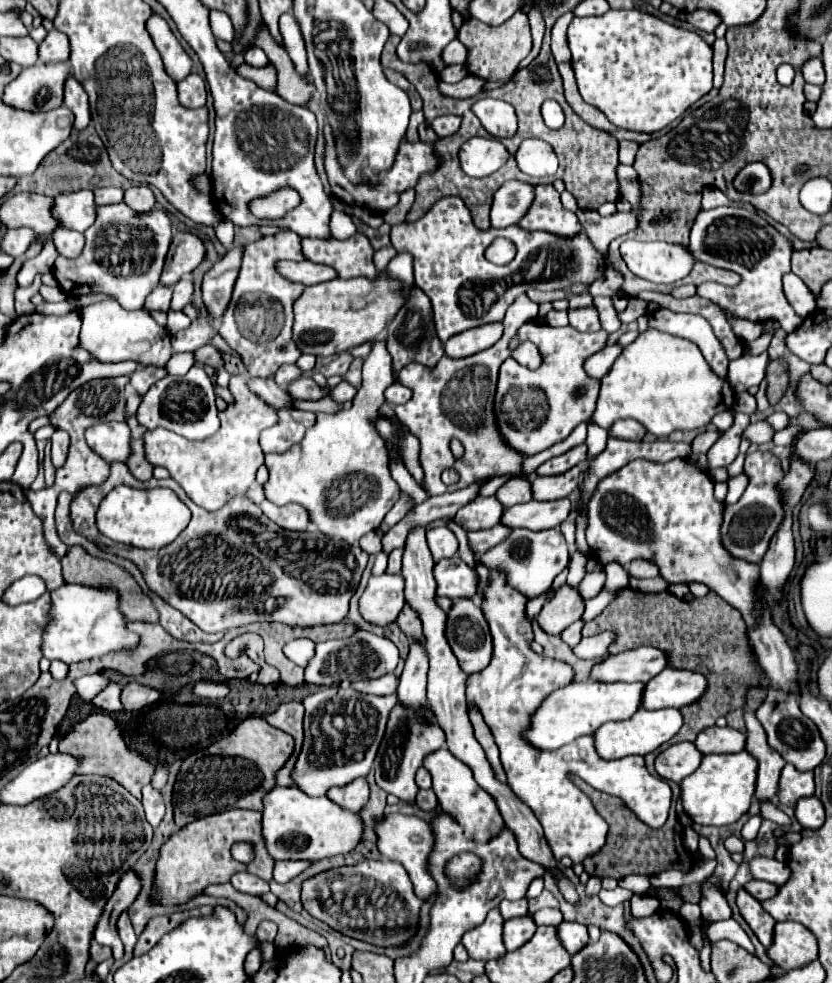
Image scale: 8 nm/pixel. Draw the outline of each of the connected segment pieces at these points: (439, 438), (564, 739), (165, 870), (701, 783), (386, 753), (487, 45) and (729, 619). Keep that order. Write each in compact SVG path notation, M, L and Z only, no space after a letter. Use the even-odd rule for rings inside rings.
M519 294L503 318L505 330L501 340L495 342L489 350L483 350L479 354L473 354L461 360L451 360L443 356L433 368L423 366L419 362L411 362L403 366L403 370L399 372L399 382L407 384L413 390L413 398L407 404L395 406L393 410L399 422L403 422L409 428L409 432L421 442L419 462L423 468L423 490L429 496L461 490L463 486L471 486L475 482L491 480L495 476L505 476L505 474L513 474L517 478L533 476L529 472L523 472L525 456L503 440L493 406L495 406L499 366L507 356L513 356L521 365L532 370L542 363L538 348L530 341L519 345L519 348L513 352L509 350L509 340L517 332L517 328L523 322L533 320L535 316L537 316L537 304L531 302L527 294ZM453 438L459 438L461 444L465 446L465 454L461 460L455 460L451 454L449 444ZM447 468L453 468L459 472L461 476L459 484L445 486L441 482L441 472Z
M571 682L551 692L537 710L529 716L529 726L523 740L539 750L561 748L579 736L593 734L601 724L611 720L625 720L639 708L639 698L645 684L603 684L603 682Z
M227 810L227 812L199 818L183 826L179 832L171 834L169 840L159 850L155 876L153 876L153 888L151 888L151 900L163 906L187 904L193 896L201 894L209 884L229 882L229 878L235 872L255 872L255 876L269 882L275 862L263 846L263 838L259 834L259 822L261 822L261 812ZM241 840L253 844L255 858L249 864L237 862L231 856L231 846Z
M709 754L703 756L699 768L681 780L681 804L695 824L729 826L735 824L751 806L755 792L755 758L751 754Z
M397 704L395 710L391 712L391 718L387 722L387 732L383 736L383 742L379 746L373 764L377 786L389 794L395 794L405 804L415 800L415 794L419 790L415 784L415 770L421 766L425 754L441 748L443 744L445 744L443 732L439 730L439 726L435 726L435 722L431 722L431 726L419 726L419 722L415 722L415 718L411 718L411 714L407 714L407 710L403 710Z
M517 10L509 22L493 28L475 18L469 18L463 22L459 30L459 40L461 44L467 46L467 70L473 74L479 74L479 77L496 81L507 80L507 74L513 74L519 66L519 62L529 54L531 50L531 33L527 14L523 10Z
M631 588L617 590L615 600L591 622L587 622L581 630L583 636L595 636L601 632L613 632L615 640L609 646L609 654L619 654L623 650L639 648L639 646L655 646L667 654L667 662L673 668L693 670L705 676L707 690L705 694L689 706L679 708L683 714L683 726L675 738L667 744L675 742L693 742L703 728L715 724L719 716L725 716L731 710L743 706L745 690L751 686L759 686L765 676L759 668L757 660L751 656L751 646L747 638L747 626L737 608L727 604L719 594L709 590L707 596L685 602L675 598L673 594L655 592L635 592Z

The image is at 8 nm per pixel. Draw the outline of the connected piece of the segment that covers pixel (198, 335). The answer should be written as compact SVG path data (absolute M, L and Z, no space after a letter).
M199 316L199 320L191 322L187 330L181 330L171 338L171 346L173 352L195 352L213 336L215 336L213 320L209 316Z

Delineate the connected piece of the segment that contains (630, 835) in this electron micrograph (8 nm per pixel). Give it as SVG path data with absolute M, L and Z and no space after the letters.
M579 786L593 802L595 810L603 816L603 820L609 824L609 834L607 834L607 844L599 854L585 858L583 868L589 876L597 878L615 878L621 880L627 874L645 874L645 876L655 876L661 870L673 868L677 862L681 864L681 854L685 852L683 846L683 826L679 826L677 814L671 812L667 824L659 830L653 830L649 826L643 826L643 822L637 822L635 814L625 812L623 804L613 804L613 796L595 792L591 786Z

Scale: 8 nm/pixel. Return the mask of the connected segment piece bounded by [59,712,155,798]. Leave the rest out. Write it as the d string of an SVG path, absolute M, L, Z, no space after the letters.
M95 712L87 716L83 722L75 724L75 728L59 742L59 752L79 758L77 774L109 776L115 782L119 782L125 790L129 790L135 798L141 798L141 788L149 784L155 772L155 766L149 760L127 748L119 722L101 712Z

